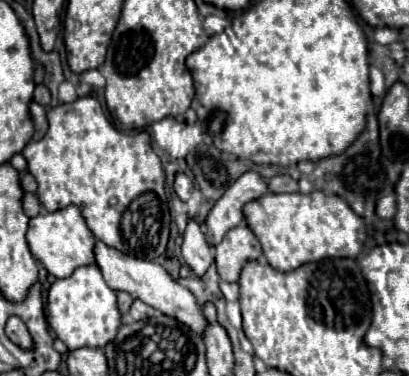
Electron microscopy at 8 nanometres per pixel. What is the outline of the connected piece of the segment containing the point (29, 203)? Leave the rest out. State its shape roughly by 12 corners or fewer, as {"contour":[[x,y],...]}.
{"contour":[[24,194],[24,212],[34,218],[42,212],[36,194]]}

